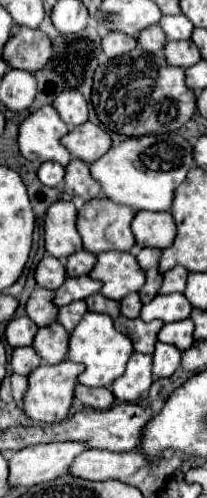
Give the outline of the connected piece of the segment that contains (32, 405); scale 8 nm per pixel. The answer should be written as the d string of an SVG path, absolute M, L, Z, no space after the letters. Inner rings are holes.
M60 361L56 365L40 365L28 375L28 389L22 399L24 413L38 423L58 423L66 419L72 397L74 397L74 385L76 377L84 371L82 365L76 365L72 361Z

